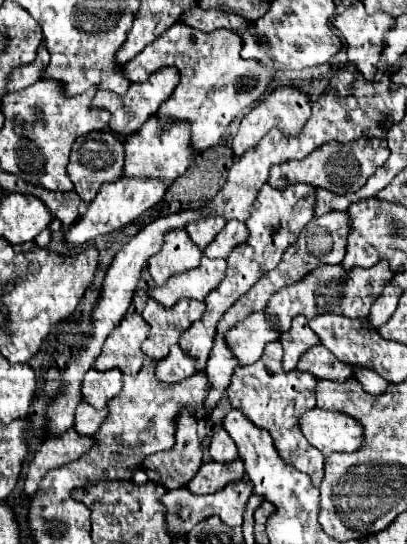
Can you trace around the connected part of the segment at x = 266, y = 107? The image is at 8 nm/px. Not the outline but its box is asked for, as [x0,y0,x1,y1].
[232,86,310,156]

